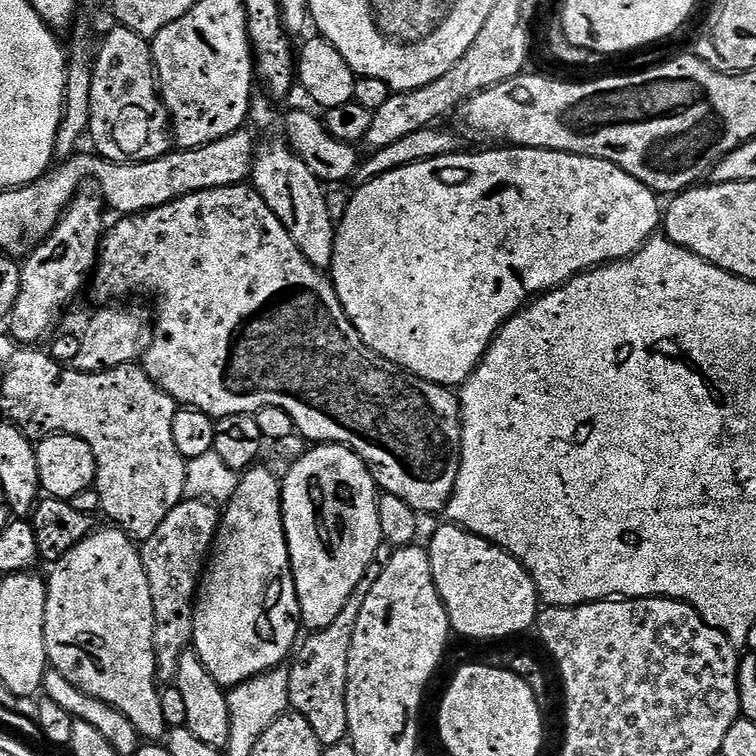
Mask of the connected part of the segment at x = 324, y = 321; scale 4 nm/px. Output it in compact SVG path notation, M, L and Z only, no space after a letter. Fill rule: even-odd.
M247 183L231 184L225 188L211 188L201 192L191 192L169 204L151 208L149 212L128 214L116 225L107 229L99 247L99 259L95 264L94 275L90 280L92 292L102 302L120 302L123 296L131 292L153 292L156 295L154 309L154 331L152 342L142 357L142 367L148 377L172 397L177 405L185 409L196 409L213 418L225 416L255 414L263 408L281 408L292 416L296 432L316 444L343 444L345 448L360 455L364 463L372 470L372 477L387 495L402 498L417 514L424 512L443 513L447 509L460 469L460 455L464 449L464 419L460 417L460 397L451 387L432 384L420 380L403 370L392 366L368 368L370 359L365 356L361 345L357 343L356 330L344 313L344 307L333 288L331 279L319 267L311 264L302 250L295 244L286 226L279 220L274 210L259 195L256 189Z

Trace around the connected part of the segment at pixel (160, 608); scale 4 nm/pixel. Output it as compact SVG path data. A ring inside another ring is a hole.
M185 498L154 530L150 539L143 541L140 557L151 584L156 610L156 675L161 681L175 681L182 654L192 648L194 614L200 581L210 560L210 553L220 531L221 513L217 505L207 500Z

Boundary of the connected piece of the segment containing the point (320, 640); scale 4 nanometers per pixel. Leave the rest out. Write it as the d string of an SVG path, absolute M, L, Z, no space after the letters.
M381 546L376 551L376 559L366 570L364 580L354 590L350 602L338 614L330 626L313 631L308 641L299 645L295 653L296 662L290 666L290 694L288 702L291 711L299 712L310 722L314 734L321 745L329 746L342 743L348 736L348 667L350 666L350 646L354 642L354 628L358 626L358 614L362 614L362 606L378 578L384 573L384 567L391 558L393 549Z

